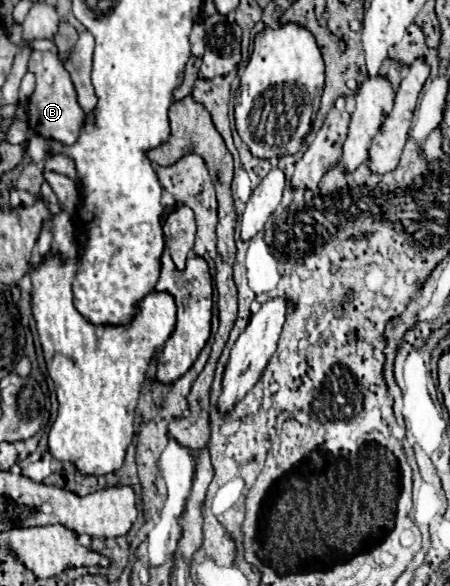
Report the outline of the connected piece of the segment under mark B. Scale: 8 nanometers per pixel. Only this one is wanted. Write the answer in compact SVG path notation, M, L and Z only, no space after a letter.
M34 51L28 69L36 75L36 89L28 103L28 125L44 139L56 139L64 145L72 145L78 139L80 127L84 123L84 111L76 101L70 73L64 69L58 55L50 51Z

